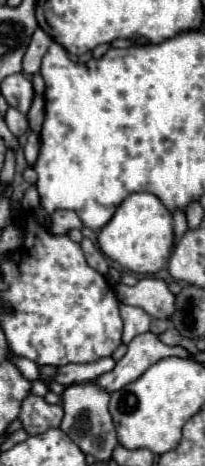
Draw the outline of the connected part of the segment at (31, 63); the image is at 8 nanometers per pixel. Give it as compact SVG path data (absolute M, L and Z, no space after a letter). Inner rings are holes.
M39 27L35 33L33 33L33 39L27 47L27 53L23 57L23 73L25 75L35 75L39 73L39 67L41 67L41 61L43 61L43 55L47 53L49 45L53 43L53 39Z

